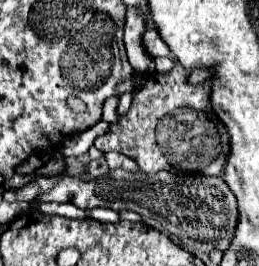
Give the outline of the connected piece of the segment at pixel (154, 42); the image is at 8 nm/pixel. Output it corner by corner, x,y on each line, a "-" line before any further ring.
146,30
142,42
150,56
170,56
170,48
166,46
166,42
162,42
162,38
156,30

